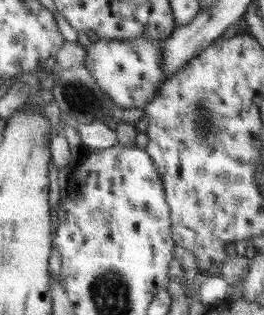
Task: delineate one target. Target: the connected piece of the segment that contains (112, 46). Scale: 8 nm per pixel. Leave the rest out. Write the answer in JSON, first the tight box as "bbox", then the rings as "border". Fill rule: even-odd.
{"bbox":[82,37,164,109],"border":[[[147,37],[128,40],[99,38],[87,47],[87,55],[82,67],[91,73],[97,85],[109,95],[121,109],[144,108],[159,91],[163,81],[164,46],[163,41]]]}

